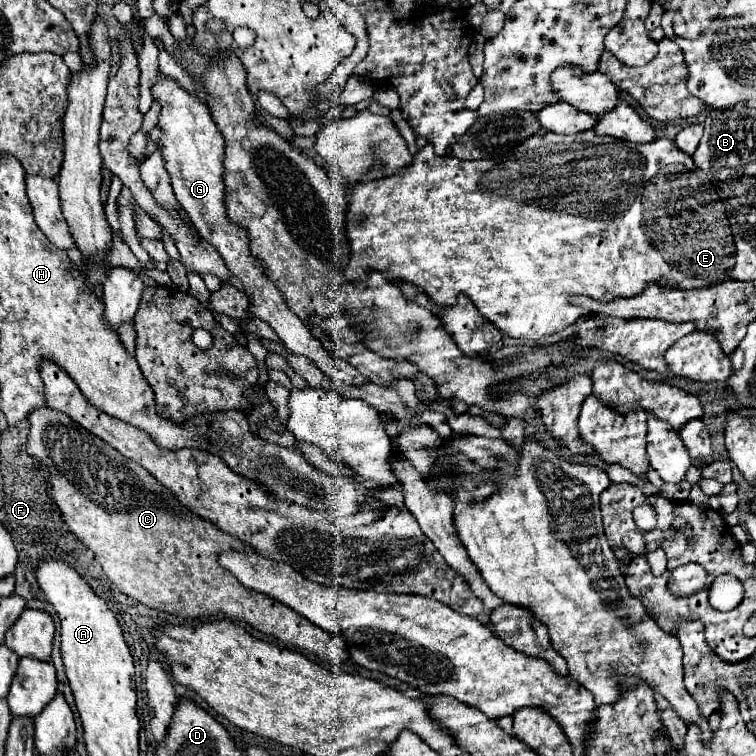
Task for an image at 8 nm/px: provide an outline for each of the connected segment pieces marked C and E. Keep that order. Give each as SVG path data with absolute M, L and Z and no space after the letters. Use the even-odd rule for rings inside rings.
M48 406L36 408L28 416L28 422L30 422L30 434L28 434L26 452L48 470L52 498L58 504L64 522L74 532L74 536L86 548L90 548L96 558L100 558L100 566L104 568L106 576L120 592L142 602L148 608L180 614L182 618L220 614L238 622L246 622L264 634L276 636L284 644L292 644L302 650L314 652L318 658L322 658L322 661L334 666L340 666L341 662L349 660L348 646L340 636L310 626L310 620L306 620L286 604L280 604L262 592L244 588L238 582L238 578L230 574L230 570L222 568L216 562L218 554L226 552L228 548L244 550L246 544L242 544L238 538L232 538L230 534L218 530L212 522L202 520L196 514L192 514L188 508L184 508L176 500L176 496L168 488L164 488L140 464L130 462L110 444L104 444L98 436L92 436L86 428L80 428L76 422L72 422L70 416L60 414L58 410L52 410Z
M540 130L532 138L520 144L516 158L512 160L458 160L448 156L430 156L422 162L422 150L414 156L412 164L404 166L396 174L384 176L384 164L380 160L372 162L364 180L356 182L352 188L352 196L344 214L346 236L350 244L350 260L343 275L350 282L364 280L372 270L392 272L398 278L404 278L416 286L420 286L436 304L452 306L456 302L456 294L466 294L474 306L486 316L492 324L496 324L504 334L512 338L526 338L538 340L544 334L552 334L562 330L564 326L576 322L580 316L588 316L588 310L576 310L570 306L568 296L584 294L602 302L612 298L626 298L636 296L648 282L658 282L664 286L676 288L696 288L696 286L712 286L712 282L722 282L728 278L728 270L732 268L732 232L724 214L724 206L720 200L714 200L712 184L708 182L706 174L698 170L692 162L692 156L676 150L672 140L654 140L646 144L632 144L626 140L618 140L612 136L596 136L592 130L578 132L570 136L552 134L548 130Z

